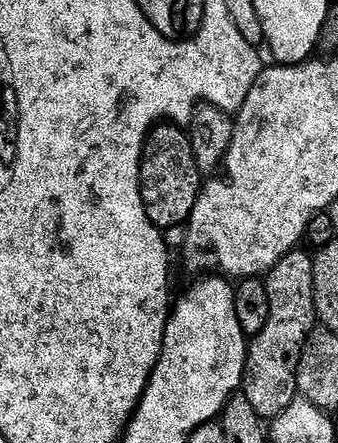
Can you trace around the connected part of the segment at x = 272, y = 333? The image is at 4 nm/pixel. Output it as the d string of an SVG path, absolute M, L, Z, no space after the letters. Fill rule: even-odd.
M296 247L286 253L265 274L269 295L269 323L256 336L250 338L247 347L247 362L243 372L241 395L249 399L253 411L264 419L280 417L297 400L298 360L301 359L303 344L317 328L315 300L313 299L313 257L310 252L302 253Z

